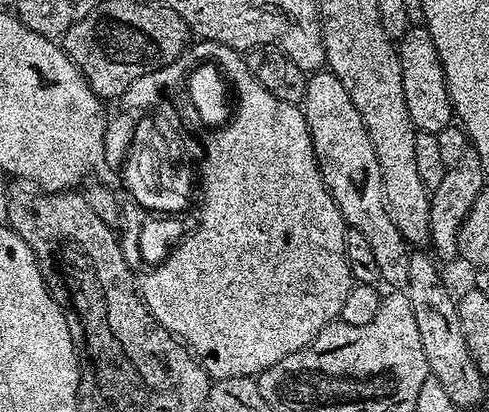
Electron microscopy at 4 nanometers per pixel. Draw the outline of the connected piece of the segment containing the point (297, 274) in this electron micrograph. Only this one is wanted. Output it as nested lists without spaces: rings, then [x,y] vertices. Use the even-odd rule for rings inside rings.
[[[197,40],[192,43],[191,50],[197,53],[198,63],[212,63],[217,66],[225,78],[231,83],[235,95],[235,105],[231,117],[220,128],[214,129],[213,134],[205,142],[205,159],[201,162],[201,219],[193,230],[193,235],[186,237],[164,261],[152,268],[146,269],[145,275],[140,275],[139,289],[145,299],[147,308],[155,316],[155,320],[168,334],[180,340],[195,355],[210,379],[247,378],[261,374],[271,364],[279,364],[283,356],[291,356],[291,352],[299,352],[327,323],[334,321],[343,308],[343,300],[347,300],[347,292],[355,285],[351,272],[347,268],[345,255],[345,217],[339,212],[331,192],[325,186],[323,176],[317,167],[317,157],[313,151],[311,132],[307,128],[305,111],[296,102],[279,100],[256,79],[254,69],[249,66],[246,55],[239,50],[232,50],[227,44]]]

